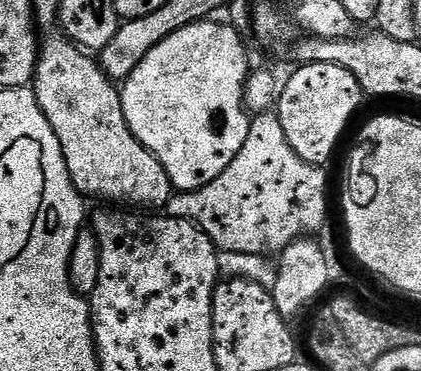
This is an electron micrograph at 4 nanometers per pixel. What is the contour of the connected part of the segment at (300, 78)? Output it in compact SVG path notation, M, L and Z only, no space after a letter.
M339 64L298 65L297 71L284 80L276 100L275 113L283 124L287 144L295 148L295 156L312 166L324 167L333 158L353 113L361 106L363 91L359 80L339 68Z

